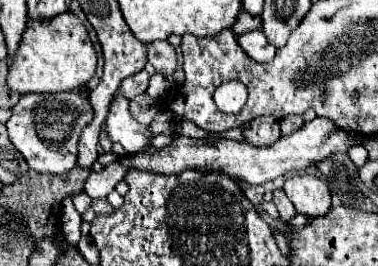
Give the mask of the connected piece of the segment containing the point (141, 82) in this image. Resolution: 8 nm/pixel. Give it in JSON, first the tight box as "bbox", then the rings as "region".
{"bbox":[116,71,148,99],"region":[[[138,71],[138,73],[124,79],[124,83],[120,85],[120,91],[116,91],[116,95],[124,95],[126,99],[134,99],[136,95],[144,93],[146,87],[148,87],[148,73]]]}

